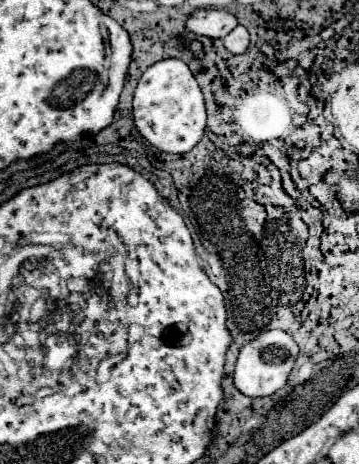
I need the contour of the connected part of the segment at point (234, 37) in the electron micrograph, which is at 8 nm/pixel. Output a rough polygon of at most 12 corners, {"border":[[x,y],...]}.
{"border":[[238,25],[232,29],[224,45],[232,55],[248,51],[250,33]]}

